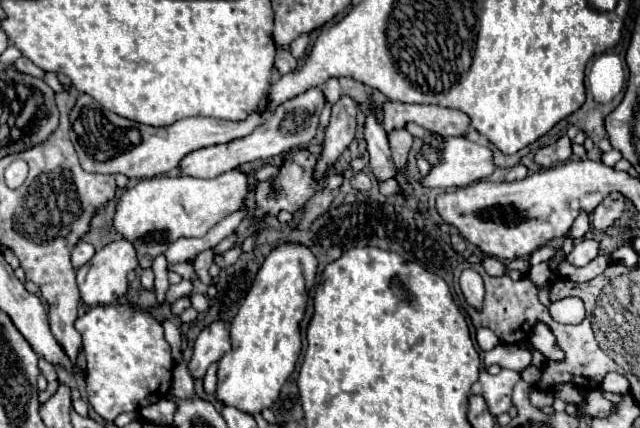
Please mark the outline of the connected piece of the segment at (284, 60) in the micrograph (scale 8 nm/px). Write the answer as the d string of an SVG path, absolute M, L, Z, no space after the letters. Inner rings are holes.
M278 50L278 54L276 54L276 68L278 68L280 74L290 74L290 72L296 70L296 66L298 66L296 58L290 52Z

